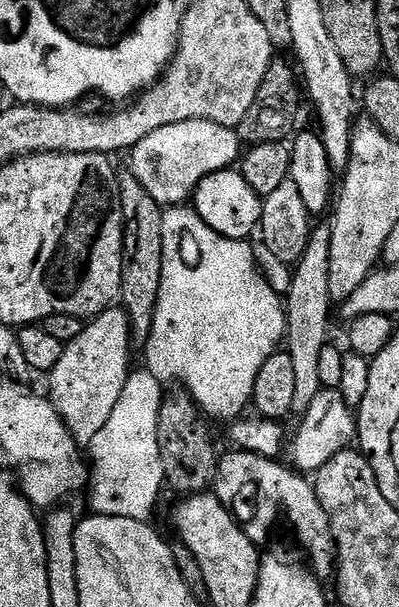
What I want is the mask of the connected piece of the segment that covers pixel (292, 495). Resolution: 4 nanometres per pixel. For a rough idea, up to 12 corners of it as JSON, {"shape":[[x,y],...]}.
{"shape":[[236,450],[233,514],[262,545],[284,515],[330,576],[331,522],[312,480],[266,455]]}

